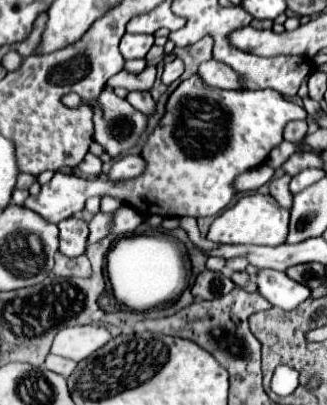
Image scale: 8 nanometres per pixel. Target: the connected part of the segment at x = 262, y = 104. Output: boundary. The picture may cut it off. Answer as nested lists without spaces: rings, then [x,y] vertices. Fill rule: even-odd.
[[[192,75],[170,95],[166,115],[158,129],[148,137],[142,149],[148,167],[140,177],[116,185],[102,179],[54,173],[54,177],[42,185],[38,195],[30,195],[24,201],[24,207],[36,211],[48,223],[58,224],[84,209],[90,197],[114,195],[142,215],[210,217],[220,213],[234,197],[232,181],[236,175],[262,165],[268,153],[282,143],[286,123],[306,117],[308,113],[304,107],[286,101],[274,89],[224,91],[208,87],[198,75]]]

